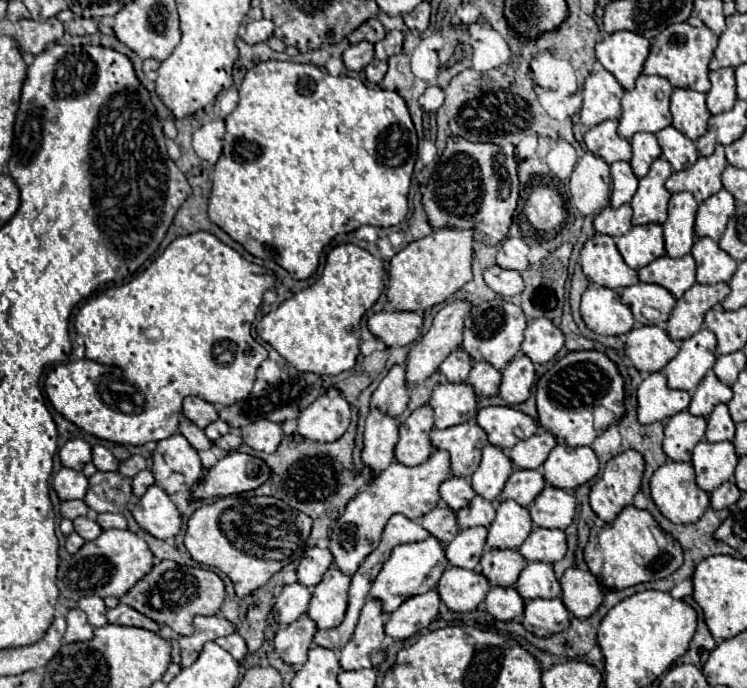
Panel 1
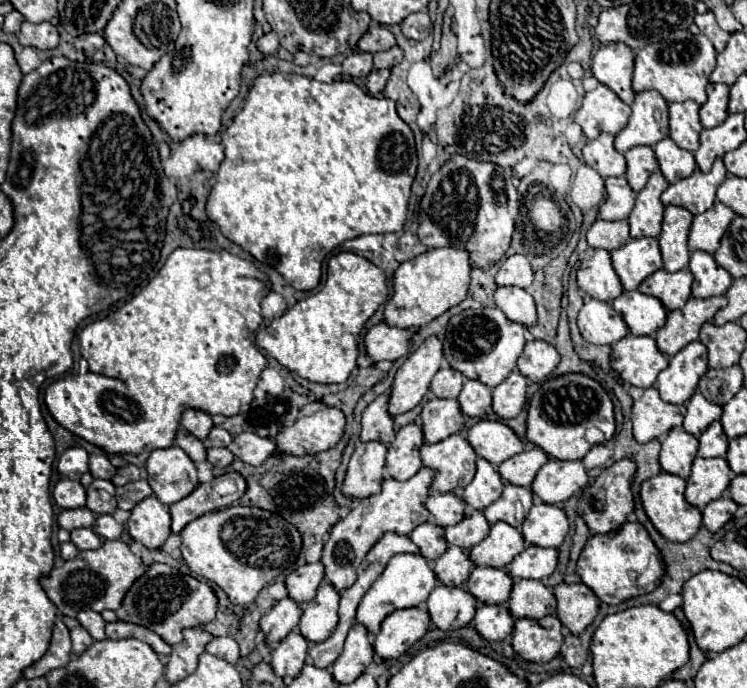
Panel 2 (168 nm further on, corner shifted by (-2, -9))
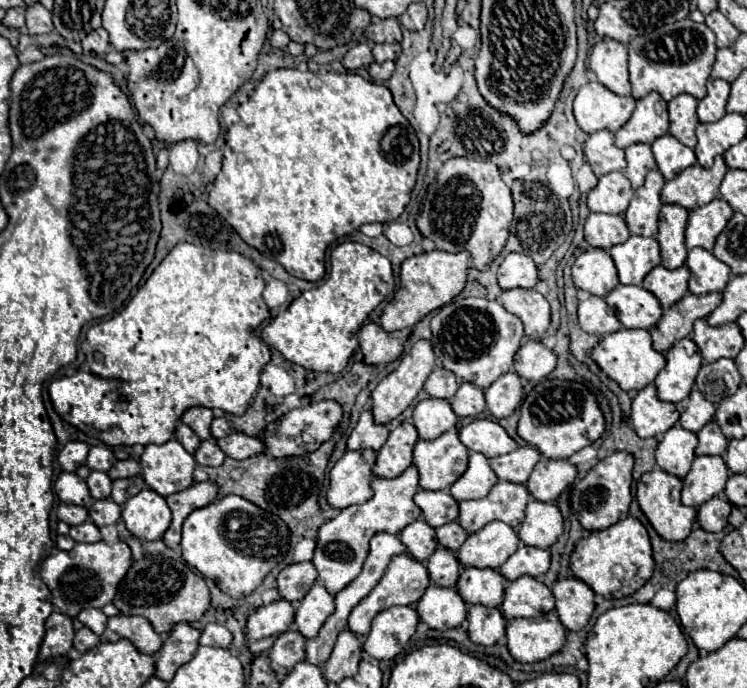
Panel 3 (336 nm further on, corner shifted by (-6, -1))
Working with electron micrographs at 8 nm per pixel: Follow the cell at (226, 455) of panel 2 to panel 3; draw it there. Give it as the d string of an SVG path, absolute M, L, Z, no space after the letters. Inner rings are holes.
M210 437L210 439L204 439L204 441L200 443L198 451L194 453L194 459L196 459L196 463L202 465L202 467L218 467L218 465L224 463L226 453L218 447L216 439Z

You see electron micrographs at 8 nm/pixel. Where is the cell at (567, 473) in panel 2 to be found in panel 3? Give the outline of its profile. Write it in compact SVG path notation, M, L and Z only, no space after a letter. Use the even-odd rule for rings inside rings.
M540 457L536 463L526 487L538 501L556 501L558 495L574 483L578 471L566 459L548 459Z

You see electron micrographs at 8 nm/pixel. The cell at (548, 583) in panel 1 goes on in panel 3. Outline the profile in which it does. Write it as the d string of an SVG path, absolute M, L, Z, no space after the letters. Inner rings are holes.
M522 575L504 587L504 601L502 613L506 619L512 617L540 617L554 609L554 595L552 591L538 581L536 577Z

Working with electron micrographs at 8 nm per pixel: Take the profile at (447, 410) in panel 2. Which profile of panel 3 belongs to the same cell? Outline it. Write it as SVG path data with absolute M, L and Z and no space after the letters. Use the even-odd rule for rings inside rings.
M422 399L414 409L414 425L418 429L420 439L436 439L448 429L454 429L458 423L452 405L446 399Z

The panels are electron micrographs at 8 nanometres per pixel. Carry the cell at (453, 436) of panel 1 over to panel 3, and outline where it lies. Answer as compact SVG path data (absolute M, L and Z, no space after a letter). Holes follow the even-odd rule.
M450 429L438 439L420 439L414 447L414 465L420 471L420 487L446 491L468 469L468 447L460 441L458 431Z

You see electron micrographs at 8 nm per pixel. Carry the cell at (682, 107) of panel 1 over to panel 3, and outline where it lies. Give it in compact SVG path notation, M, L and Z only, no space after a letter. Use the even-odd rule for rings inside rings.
M678 95L668 103L670 113L670 133L684 145L696 147L696 127L698 127L698 115L696 115L698 99L692 95Z

